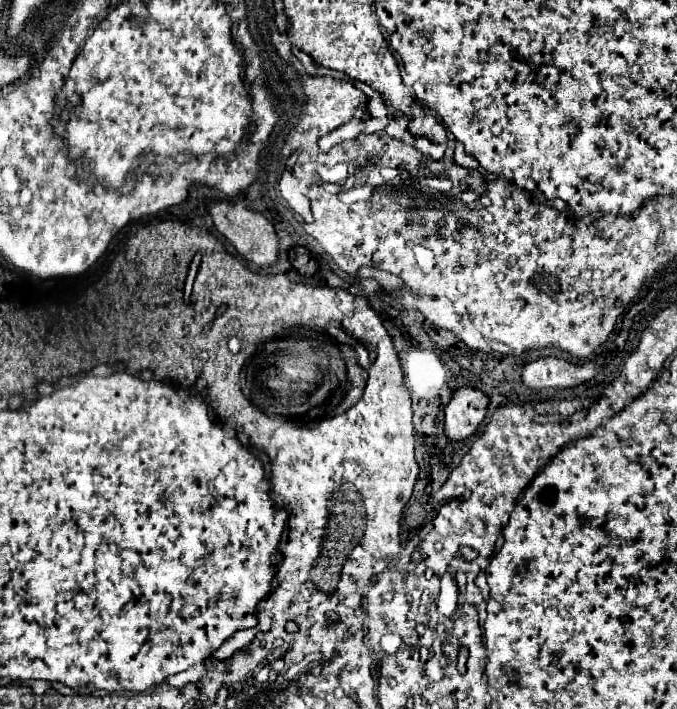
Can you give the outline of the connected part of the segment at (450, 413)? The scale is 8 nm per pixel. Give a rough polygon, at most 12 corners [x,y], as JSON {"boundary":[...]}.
{"boundary":[[455,390],[445,406],[447,438],[463,440],[487,414],[489,396]]}

